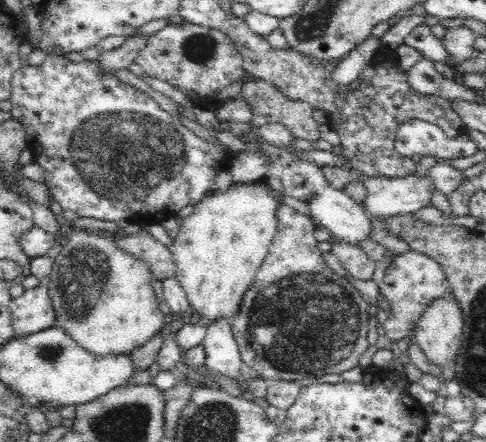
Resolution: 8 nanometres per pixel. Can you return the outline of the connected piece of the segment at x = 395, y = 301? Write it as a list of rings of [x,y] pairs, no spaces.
[[[410,251],[408,254],[395,256],[393,260],[394,264],[390,266],[390,270],[386,270],[385,278],[379,286],[382,296],[392,306],[392,312],[381,326],[381,330],[383,337],[388,341],[398,343],[400,339],[407,337],[409,330],[412,330],[417,324],[418,318],[426,310],[428,302],[432,302],[432,298],[450,295],[451,289],[442,268],[432,261],[432,258]]]

